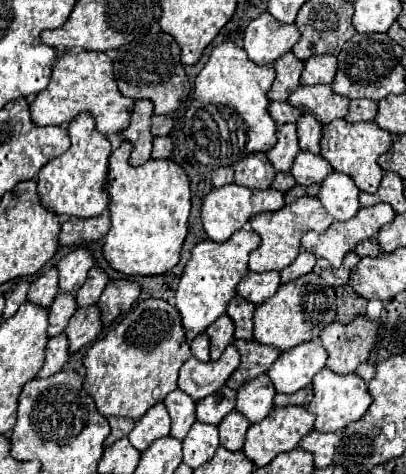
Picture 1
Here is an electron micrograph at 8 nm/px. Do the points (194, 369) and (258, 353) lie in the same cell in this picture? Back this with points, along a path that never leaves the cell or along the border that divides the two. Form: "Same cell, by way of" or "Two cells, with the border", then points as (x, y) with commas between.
Two cells, with the border (225, 385), (228, 378), (236, 371), (241, 362), (240, 353), (236, 346), (234, 346), (234, 343)

